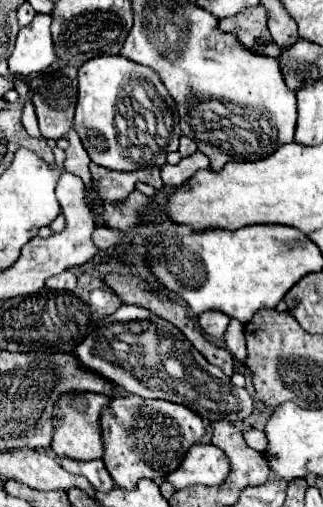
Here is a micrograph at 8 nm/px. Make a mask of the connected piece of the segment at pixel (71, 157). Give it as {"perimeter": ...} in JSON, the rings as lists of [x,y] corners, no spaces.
{"perimeter":[[[74,126],[70,128],[66,140],[70,142],[70,146],[64,150],[64,152],[66,152],[66,160],[64,160],[66,172],[72,172],[72,174],[80,176],[80,178],[84,180],[84,184],[90,186],[90,184],[92,184],[90,170],[88,170],[90,158],[88,158],[88,154],[86,154],[86,150],[84,150],[84,146],[82,146],[82,142],[80,142],[76,130],[74,130]]]}

